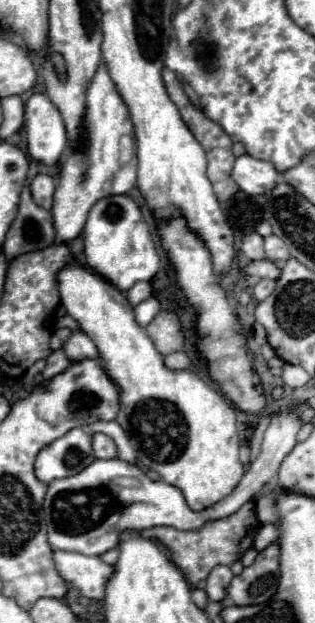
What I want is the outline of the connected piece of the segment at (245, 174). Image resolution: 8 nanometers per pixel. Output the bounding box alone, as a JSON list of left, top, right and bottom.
[233,154,279,196]

